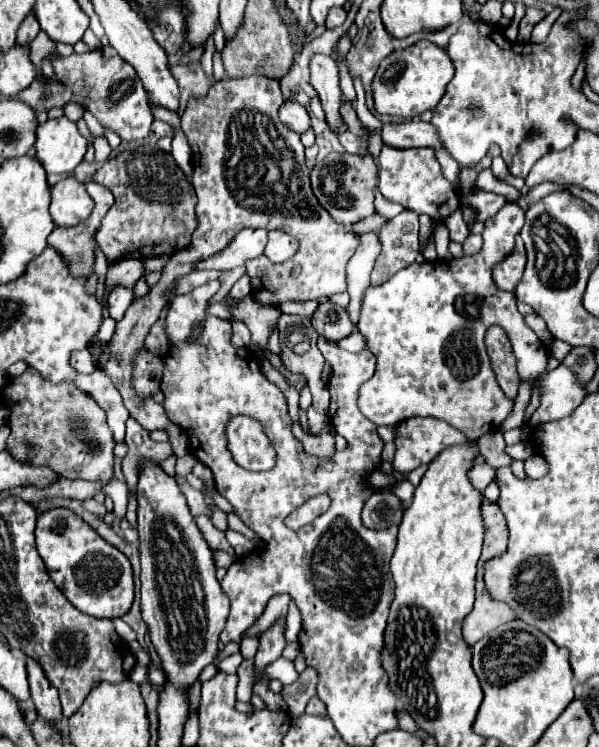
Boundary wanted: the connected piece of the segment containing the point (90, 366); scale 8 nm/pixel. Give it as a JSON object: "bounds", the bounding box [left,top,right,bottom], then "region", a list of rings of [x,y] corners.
{"bounds":[71,351,95,373],"region":[[[79,351],[71,357],[71,365],[81,371],[81,373],[93,373],[95,371],[95,363],[93,363],[93,357],[89,351]]]}

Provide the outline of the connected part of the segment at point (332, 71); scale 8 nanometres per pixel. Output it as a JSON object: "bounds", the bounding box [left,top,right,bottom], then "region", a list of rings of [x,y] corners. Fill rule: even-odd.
{"bounds":[311,55,343,131],"region":[[[315,55],[311,59],[311,85],[319,93],[319,99],[323,103],[325,121],[331,131],[339,129],[343,125],[341,119],[341,89],[339,89],[339,73],[337,65],[327,55]]]}

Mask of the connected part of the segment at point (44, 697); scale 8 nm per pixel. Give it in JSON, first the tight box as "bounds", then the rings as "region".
{"bounds":[27,657,63,723],"region":[[[27,657],[27,673],[29,673],[31,697],[33,697],[37,713],[47,723],[59,723],[63,715],[61,715],[61,703],[59,703],[57,689],[49,683],[49,679],[45,677],[41,665],[31,657]]]}

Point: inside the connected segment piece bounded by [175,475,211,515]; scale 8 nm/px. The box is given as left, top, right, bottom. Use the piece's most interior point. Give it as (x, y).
(196, 499)

